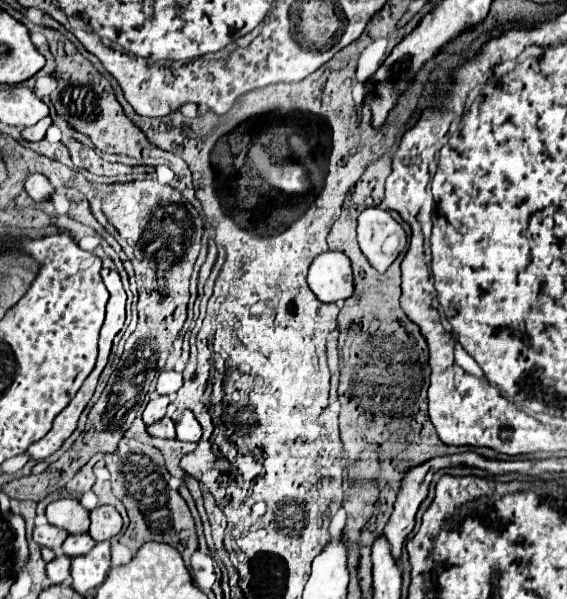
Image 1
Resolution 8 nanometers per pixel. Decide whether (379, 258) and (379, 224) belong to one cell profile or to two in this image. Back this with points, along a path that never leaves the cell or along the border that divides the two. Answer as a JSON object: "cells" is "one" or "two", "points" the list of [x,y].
{"cells":"one","points":[[378,241]]}

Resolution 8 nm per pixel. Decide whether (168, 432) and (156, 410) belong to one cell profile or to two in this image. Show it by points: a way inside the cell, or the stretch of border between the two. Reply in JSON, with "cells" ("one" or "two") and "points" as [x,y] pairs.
{"cells":"two","points":[[147,427],[151,426],[152,424],[155,424],[157,421],[162,420],[162,418],[165,418],[169,413]]}

